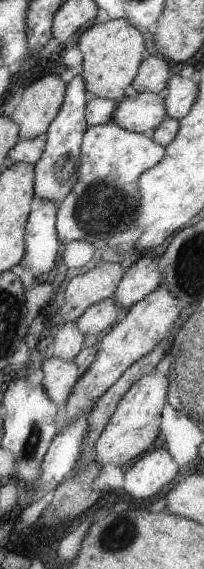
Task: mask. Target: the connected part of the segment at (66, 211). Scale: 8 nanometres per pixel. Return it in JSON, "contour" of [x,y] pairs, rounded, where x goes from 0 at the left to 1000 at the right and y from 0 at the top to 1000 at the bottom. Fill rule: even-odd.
{"contour":[[[559,214],[539,218],[441,220],[407,237],[397,274],[377,301],[377,316],[358,334],[289,360],[275,406],[309,432],[343,425],[397,422],[436,429],[485,431],[549,420],[559,413],[627,406],[657,399],[667,353],[681,346],[686,311],[740,293],[775,292],[799,283],[819,262],[765,251],[735,236],[652,232],[588,223]]]}

